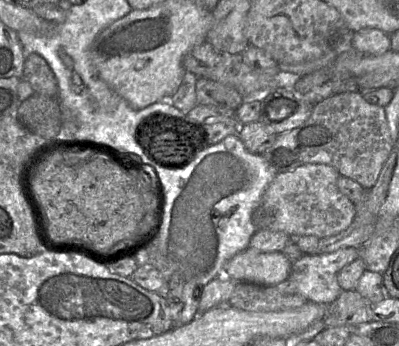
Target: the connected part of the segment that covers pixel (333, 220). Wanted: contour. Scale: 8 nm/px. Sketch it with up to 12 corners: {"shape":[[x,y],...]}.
{"shape":[[335,168],[277,174],[252,214],[257,230],[323,239],[356,208]]}

